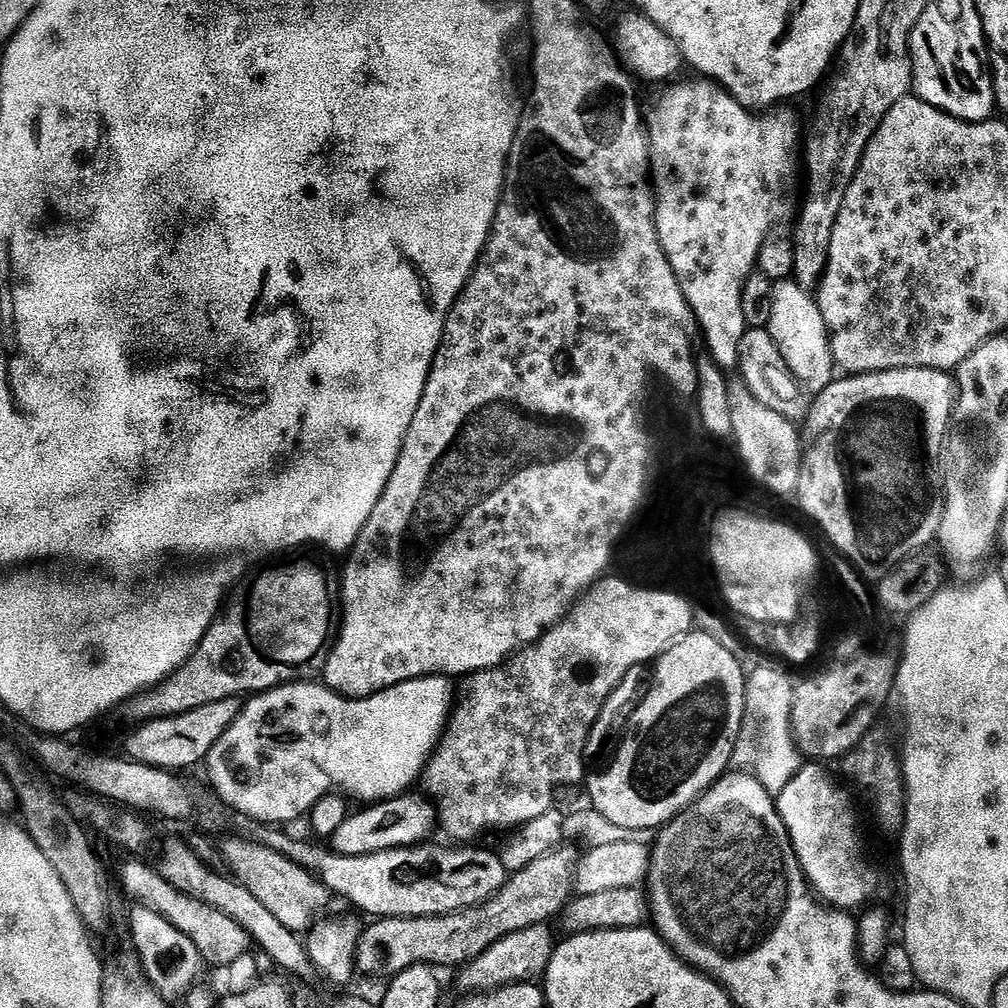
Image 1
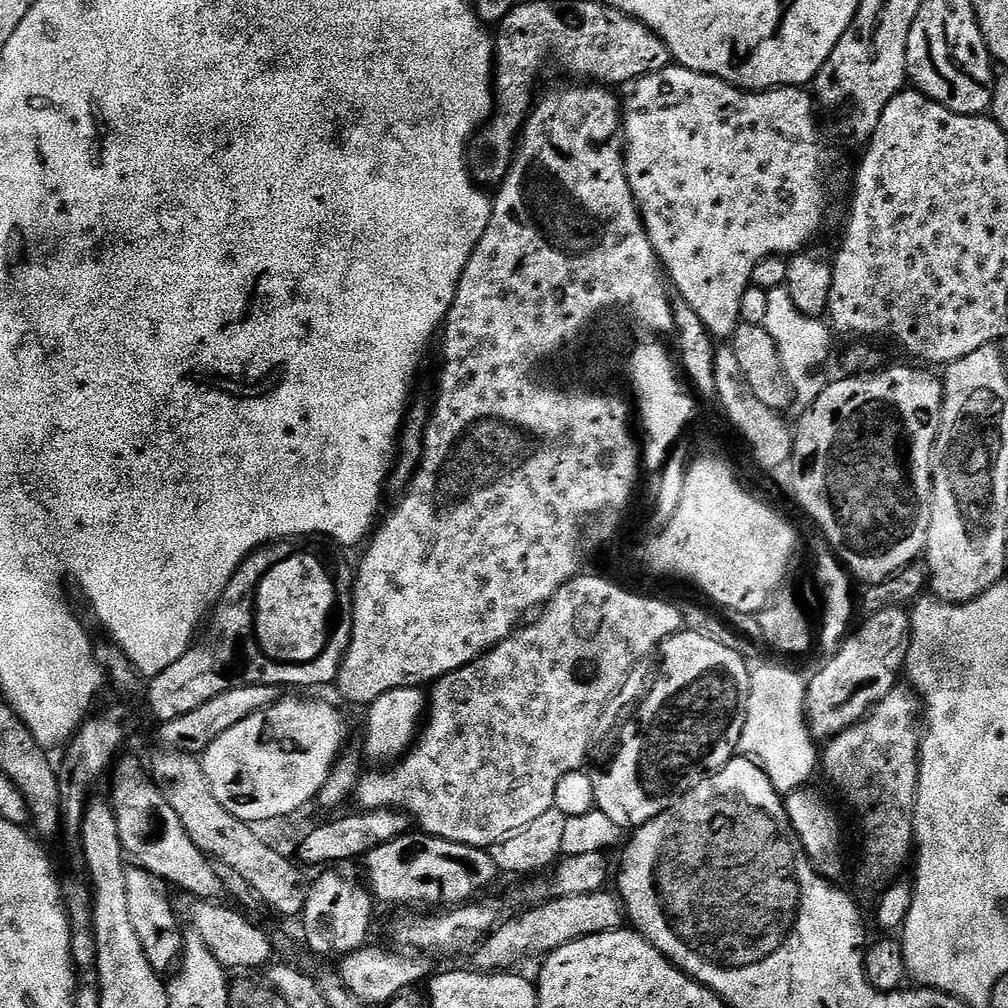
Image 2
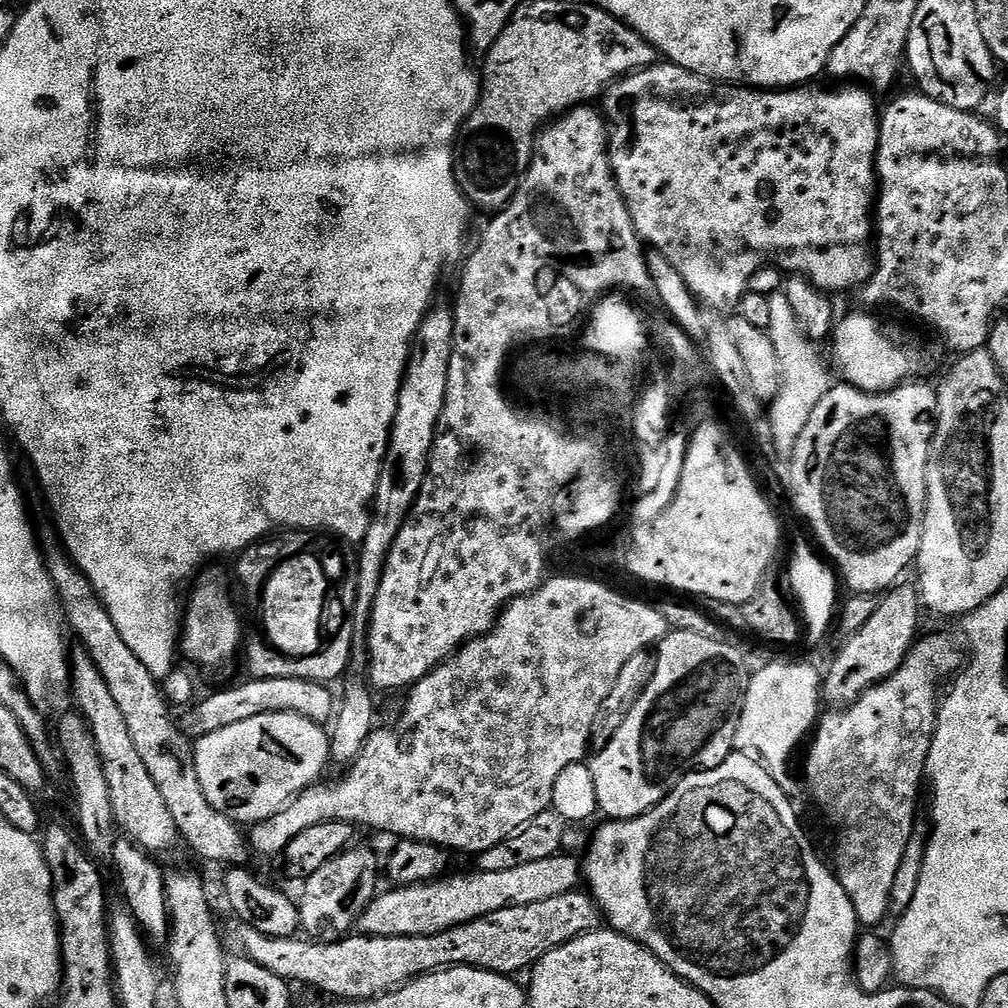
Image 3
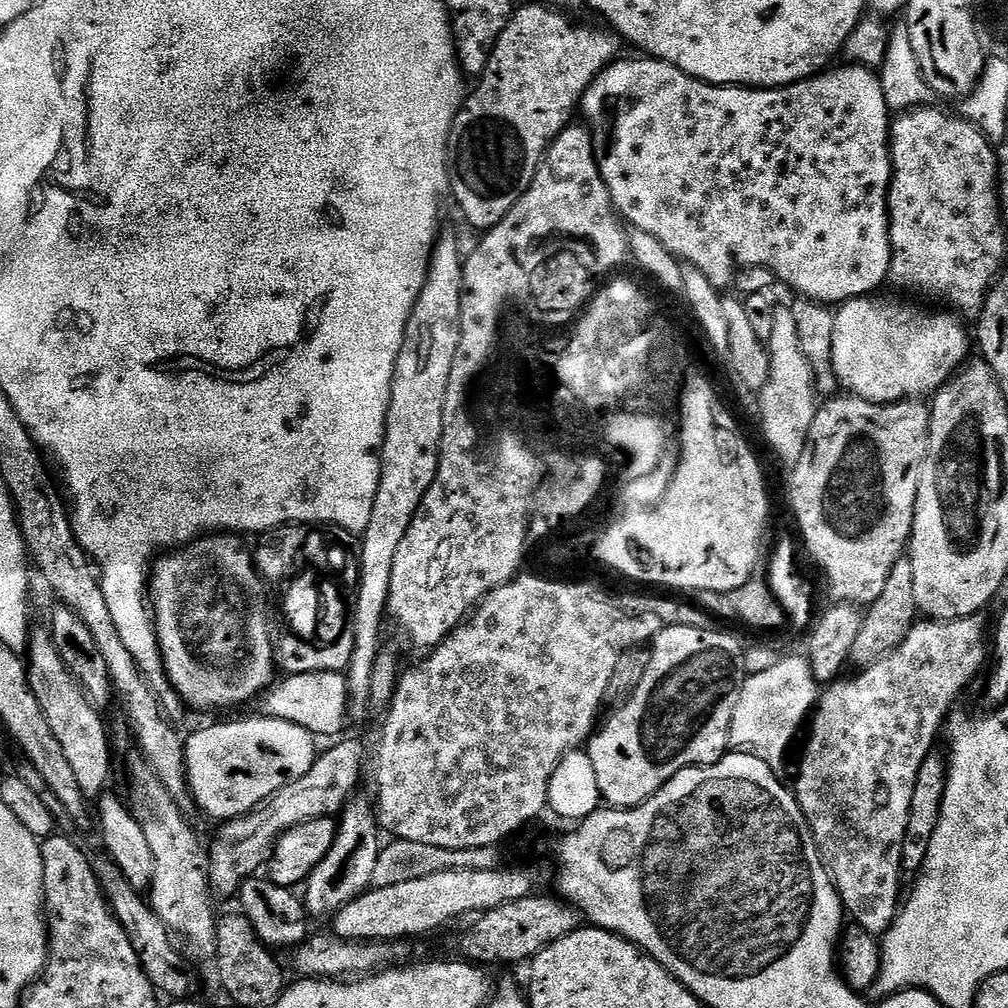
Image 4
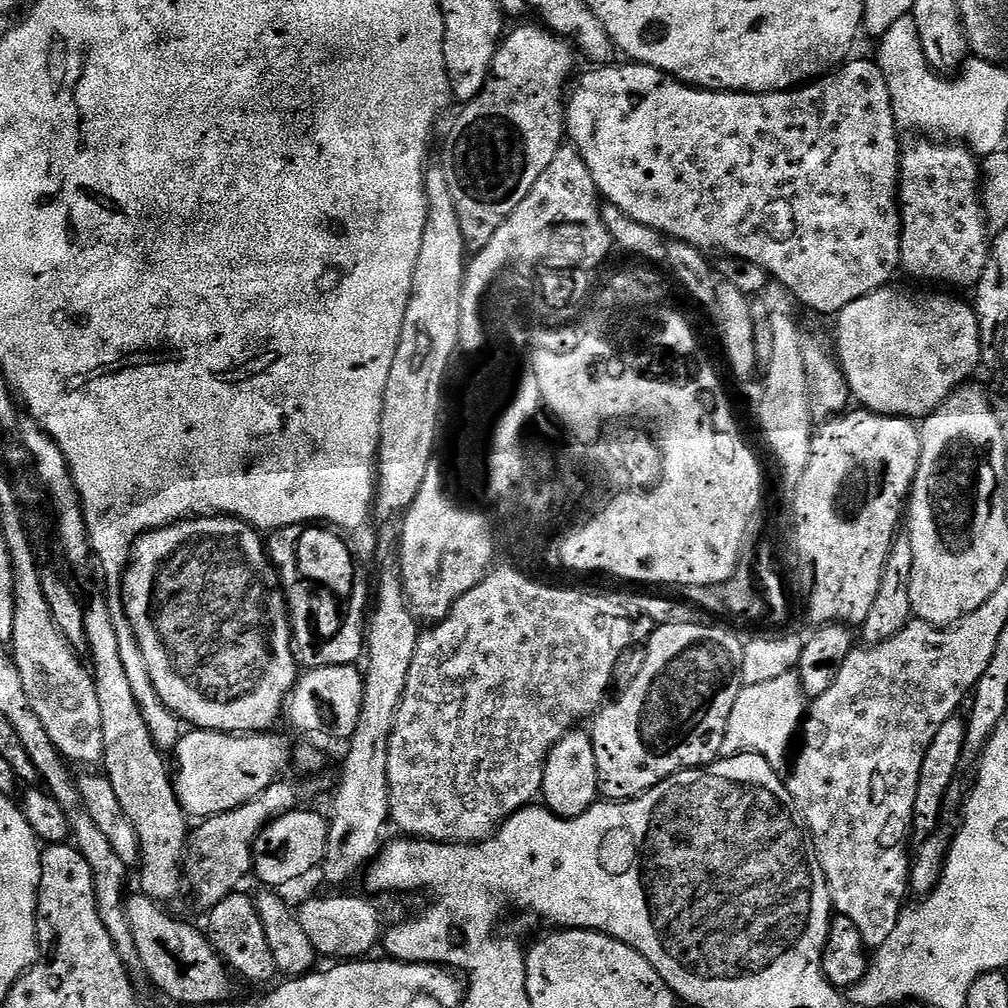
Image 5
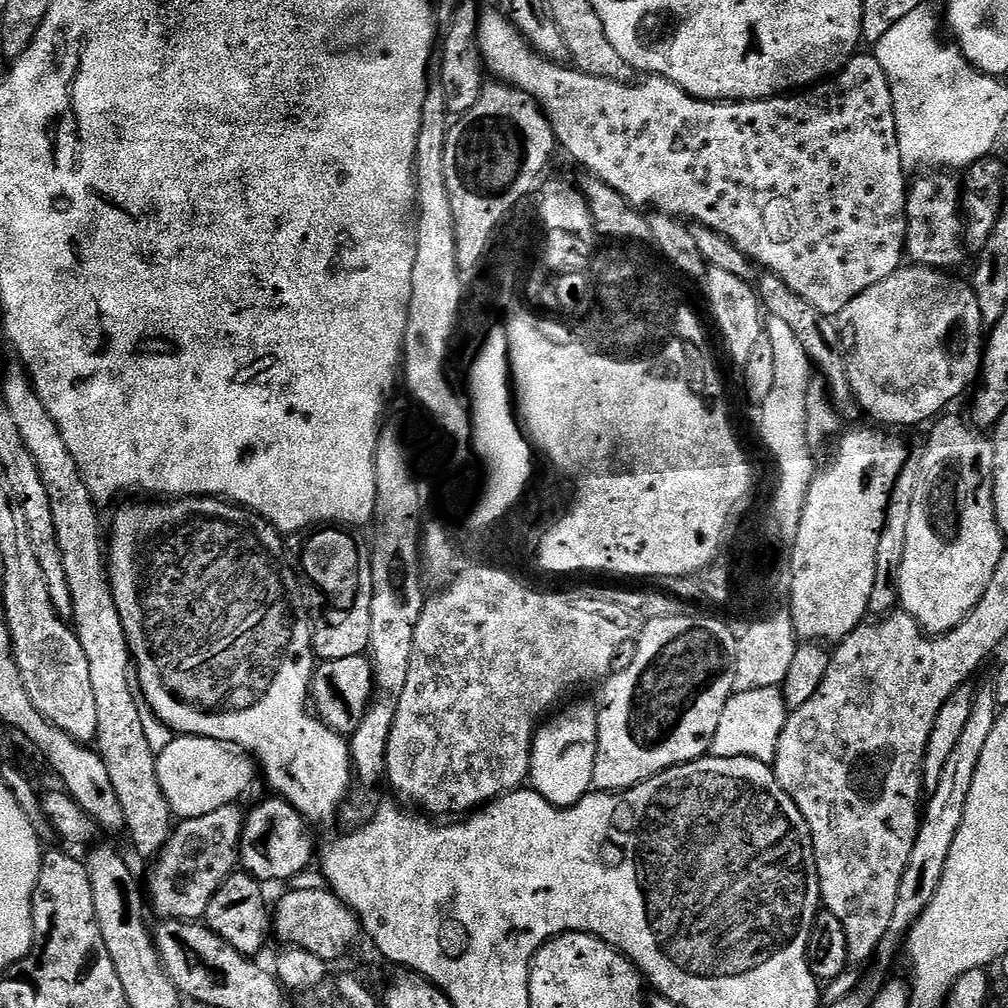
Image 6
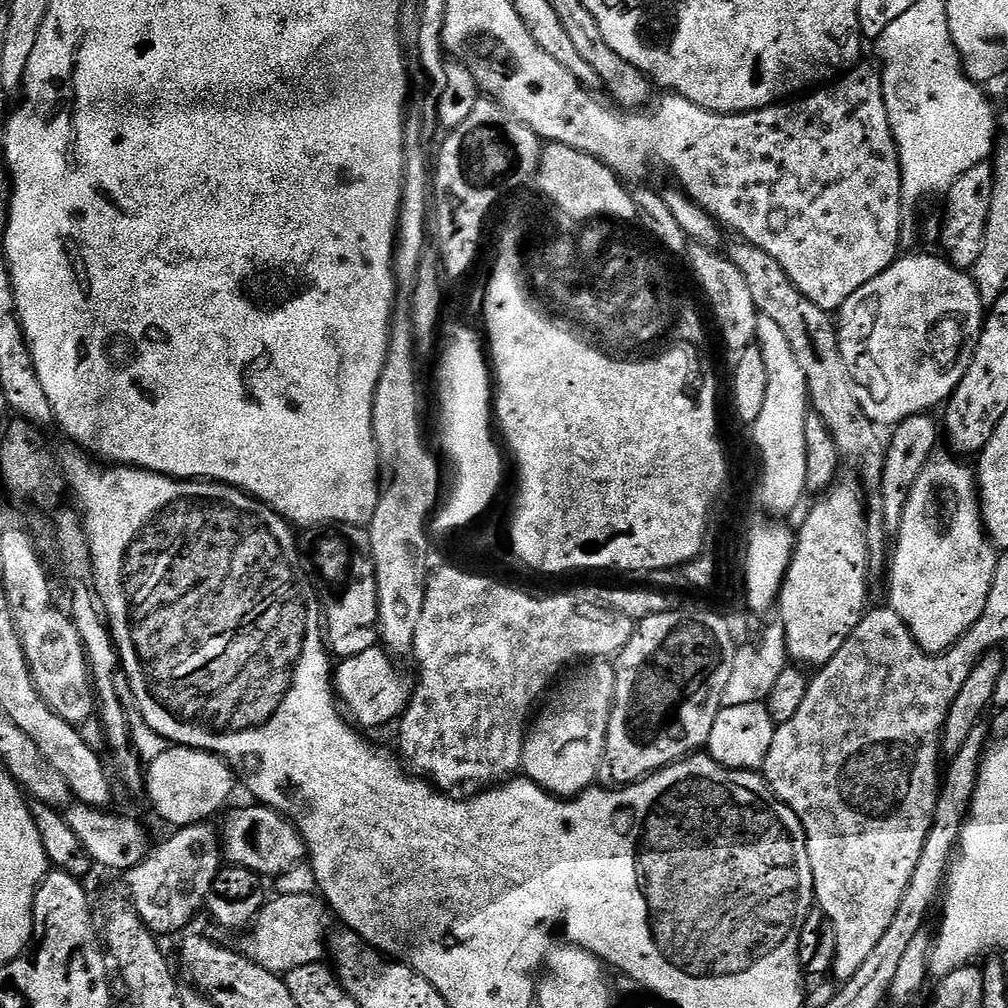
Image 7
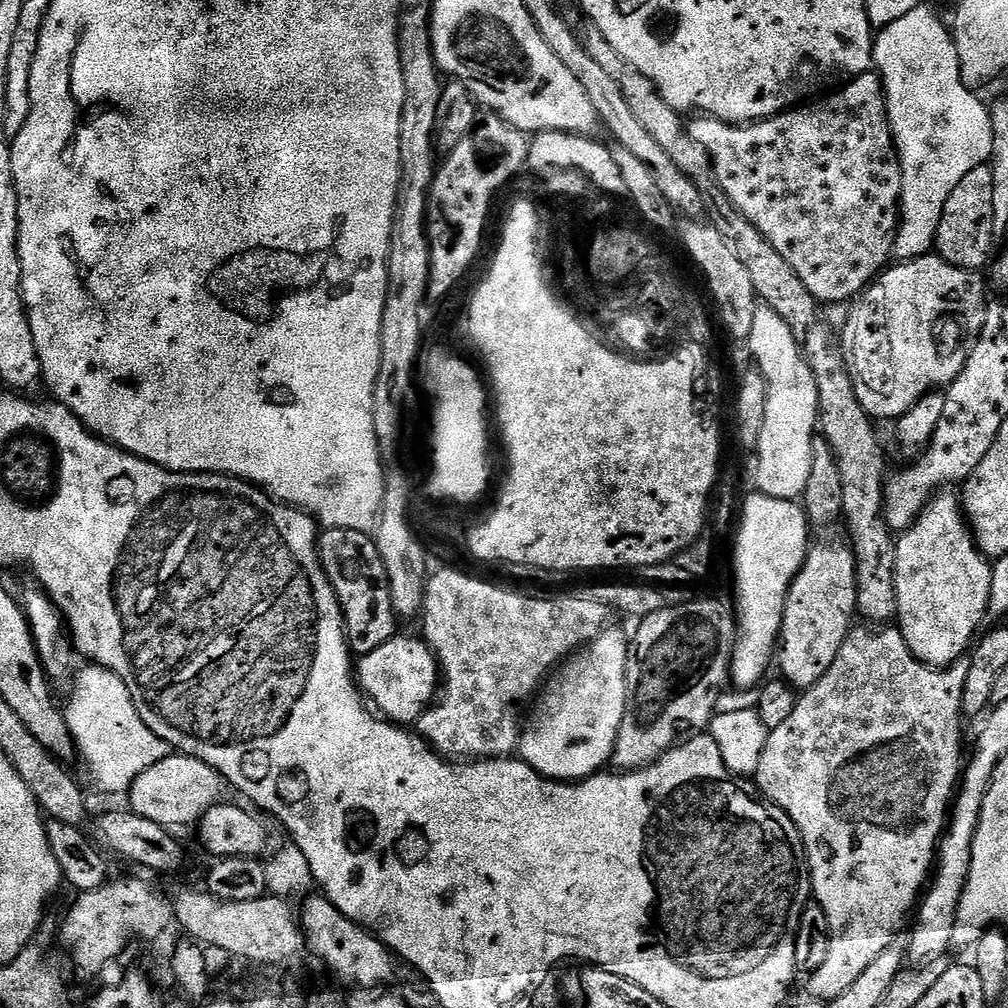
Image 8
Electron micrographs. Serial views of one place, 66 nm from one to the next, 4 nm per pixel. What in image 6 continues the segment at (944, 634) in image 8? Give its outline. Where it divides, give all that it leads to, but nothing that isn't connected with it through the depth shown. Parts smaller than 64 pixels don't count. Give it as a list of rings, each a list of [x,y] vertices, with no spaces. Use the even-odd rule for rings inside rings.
[[[944,414],[939,417],[931,425],[932,433],[928,436],[928,445],[924,448],[924,453],[918,459],[918,467],[916,469],[916,477],[918,478],[918,486],[914,490],[914,502],[910,506],[910,526],[906,529],[906,554],[904,555],[904,563],[900,565],[898,573],[898,589],[900,588],[900,604],[899,607],[912,615],[920,624],[920,627],[929,634],[943,634],[945,632],[955,632],[963,620],[967,620],[971,616],[972,611],[979,606],[984,595],[988,593],[988,587],[996,579],[996,571],[999,563],[1002,562],[1002,556],[1006,551],[1006,533],[1000,529],[1000,524],[996,521],[996,495],[992,489],[994,483],[994,469],[992,467],[992,459],[996,453],[993,441],[988,440],[981,429],[973,426],[967,419],[959,420],[956,416],[948,416]]]

